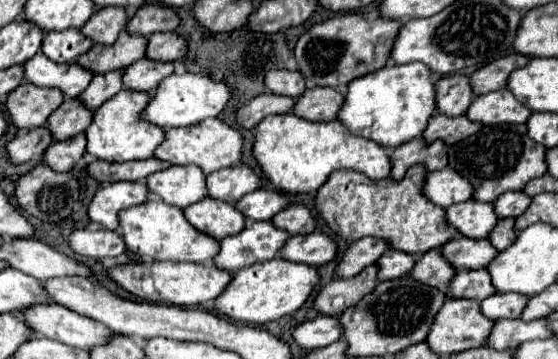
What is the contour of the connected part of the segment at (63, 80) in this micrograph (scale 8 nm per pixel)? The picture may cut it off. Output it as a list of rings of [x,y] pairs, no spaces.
[[[42,51],[24,63],[24,79],[36,87],[56,87],[64,97],[78,97],[90,83],[94,73],[78,67],[78,63],[54,63]]]

